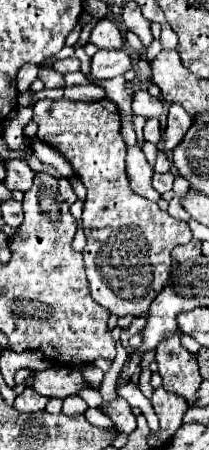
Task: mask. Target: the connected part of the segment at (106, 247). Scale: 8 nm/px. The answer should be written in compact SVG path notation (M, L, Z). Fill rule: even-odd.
M39 100L33 110L33 120L39 126L37 138L59 150L87 188L83 210L87 246L83 256L93 300L115 316L147 316L155 294L163 290L173 270L171 250L191 240L187 222L171 218L155 202L131 190L125 174L127 146L119 132L121 116L111 100Z

